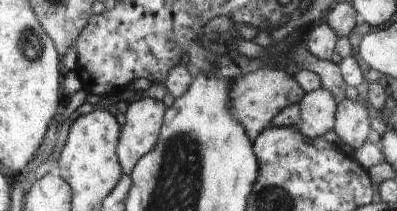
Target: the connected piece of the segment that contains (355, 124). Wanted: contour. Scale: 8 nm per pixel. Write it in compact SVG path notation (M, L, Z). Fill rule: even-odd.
M347 98L336 104L336 120L332 129L332 138L357 149L367 142L371 130L371 118L365 106Z

